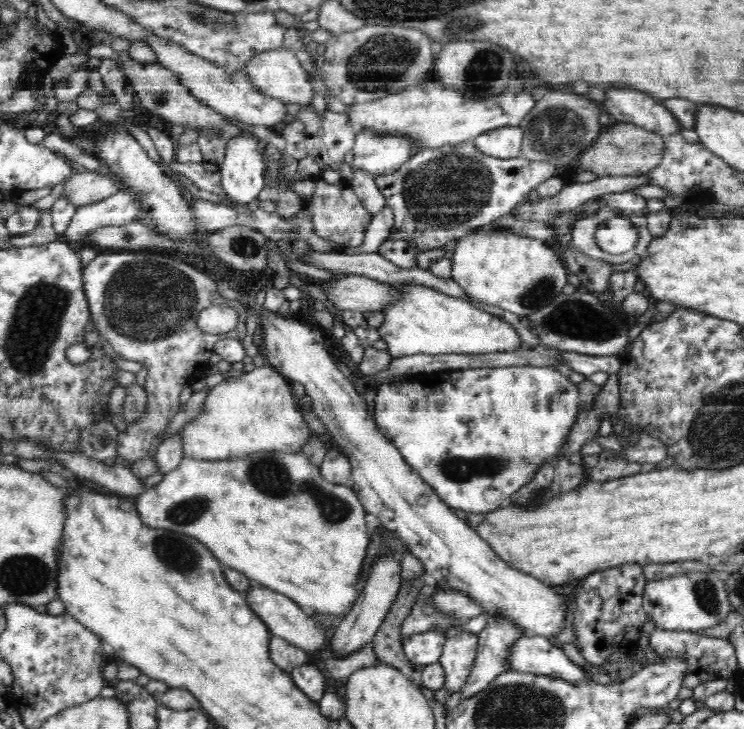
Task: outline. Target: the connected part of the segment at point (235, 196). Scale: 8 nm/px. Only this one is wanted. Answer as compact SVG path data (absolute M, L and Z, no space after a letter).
M244 132L225 146L219 174L222 175L224 193L231 202L246 204L256 201L260 190L265 188L264 161L257 152L260 146L256 140L256 136Z

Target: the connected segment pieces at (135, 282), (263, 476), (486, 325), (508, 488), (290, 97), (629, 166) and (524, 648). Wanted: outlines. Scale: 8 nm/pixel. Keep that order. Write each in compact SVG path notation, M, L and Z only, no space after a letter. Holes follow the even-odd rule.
M108 251L108 254L99 255L84 267L84 296L88 299L91 320L94 330L98 331L118 354L126 360L134 362L152 362L154 366L164 366L162 360L168 358L168 352L178 352L176 356L176 374L186 376L190 370L189 385L204 377L204 372L211 368L210 355L213 353L215 344L222 338L235 338L242 340L246 336L246 318L248 311L240 301L229 300L220 295L220 287L212 280L206 271L200 272L190 263L178 262L168 256L156 254L156 252L124 252ZM212 305L228 305L238 313L239 321L236 328L223 334L212 334L204 332L198 327L197 318L205 308Z
M254 452L250 456L232 458L232 460L196 460L185 456L178 468L164 474L158 486L154 485L138 496L137 508L143 523L150 528L178 530L180 534L200 540L224 567L239 570L252 583L266 586L270 590L288 596L300 608L310 608L312 612L324 612L324 615L343 619L350 612L352 602L356 602L356 598L360 596L361 590L358 590L358 584L361 584L360 570L364 568L364 558L370 544L370 534L366 527L366 511L353 489L345 485L328 483L322 477L320 467L310 463L302 452L260 452L260 454Z
M402 282L394 284L396 300L384 308L384 324L378 332L393 358L416 354L488 354L514 352L522 340L510 323L475 307L470 301L452 298L433 288Z
M504 366L504 368L467 368L460 370L436 371L434 373L419 373L413 377L404 377L400 382L380 384L375 396L375 421L384 436L401 452L404 460L416 471L428 486L452 509L460 508L464 512L492 512L505 504L511 494L518 492L522 486L531 482L534 476L552 460L557 460L562 454L564 442L568 440L569 429L580 414L579 386L568 377L546 366Z
M284 47L257 53L244 64L244 71L252 86L260 92L283 101L285 104L310 105L314 98L312 82L308 72L300 65L295 52Z
M618 122L580 156L580 160L577 160L578 164L573 169L594 172L596 177L642 176L661 164L666 147L667 142L659 133L650 132L631 123Z
M529 634L516 638L506 660L509 660L509 669L516 672L560 677L572 684L590 680L583 668L574 664L561 648L552 646L544 636L532 637Z

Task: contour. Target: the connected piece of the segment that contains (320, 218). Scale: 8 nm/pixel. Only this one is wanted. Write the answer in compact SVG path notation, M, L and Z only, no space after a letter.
M315 178L314 192L312 192L310 199L304 202L303 207L309 210L315 233L322 236L323 239L344 247L344 252L363 244L367 226L373 217L362 206L362 201L356 196L346 180L341 180L336 184L328 184L322 178Z

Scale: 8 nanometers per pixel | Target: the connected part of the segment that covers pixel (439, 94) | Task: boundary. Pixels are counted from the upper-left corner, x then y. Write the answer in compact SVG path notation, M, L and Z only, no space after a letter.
M431 78L376 101L349 105L345 116L357 132L374 131L399 136L409 140L414 148L441 148L448 144L474 141L478 136L496 128L519 126L534 109L536 102L532 93L526 91L518 94L504 91L484 101L473 101Z

